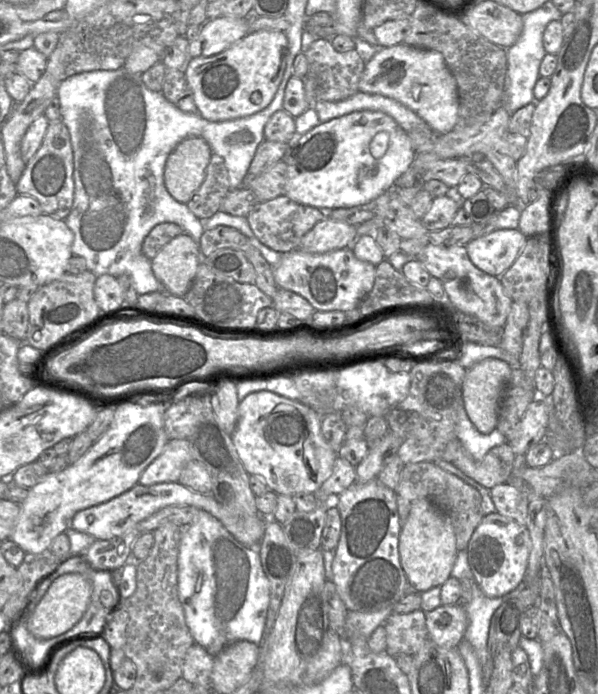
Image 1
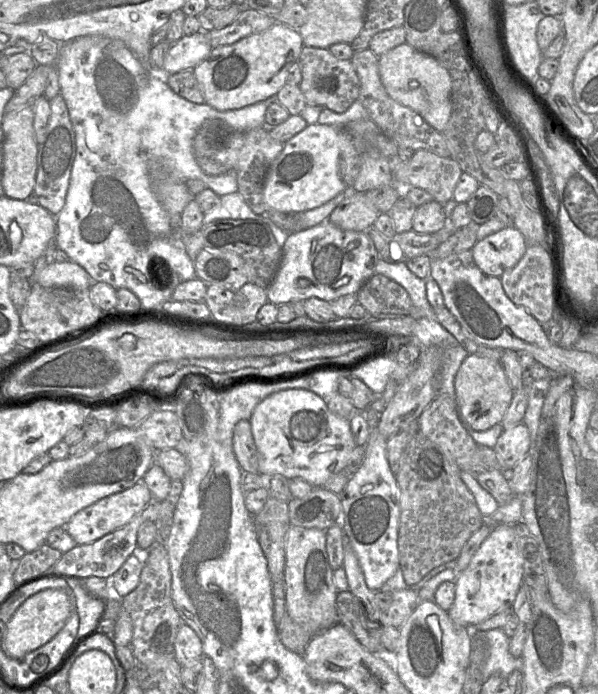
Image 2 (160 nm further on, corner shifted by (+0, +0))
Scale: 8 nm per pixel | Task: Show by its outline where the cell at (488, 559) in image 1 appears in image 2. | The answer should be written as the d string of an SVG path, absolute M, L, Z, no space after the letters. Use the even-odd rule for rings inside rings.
M495 525L488 537L473 555L469 565L455 580L455 599L447 611L455 624L475 627L494 614L510 608L523 579L523 558L513 525Z

